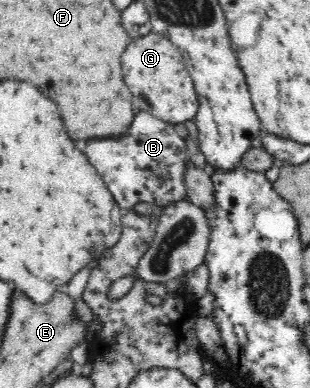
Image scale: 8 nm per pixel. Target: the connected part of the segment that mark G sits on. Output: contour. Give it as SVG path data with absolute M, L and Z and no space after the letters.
M152 31L148 36L132 40L122 54L122 72L126 86L134 94L134 106L138 106L138 110L142 110L144 102L148 106L146 112L173 125L185 123L196 116L199 100L196 100L195 86L192 86L180 50L168 38Z

